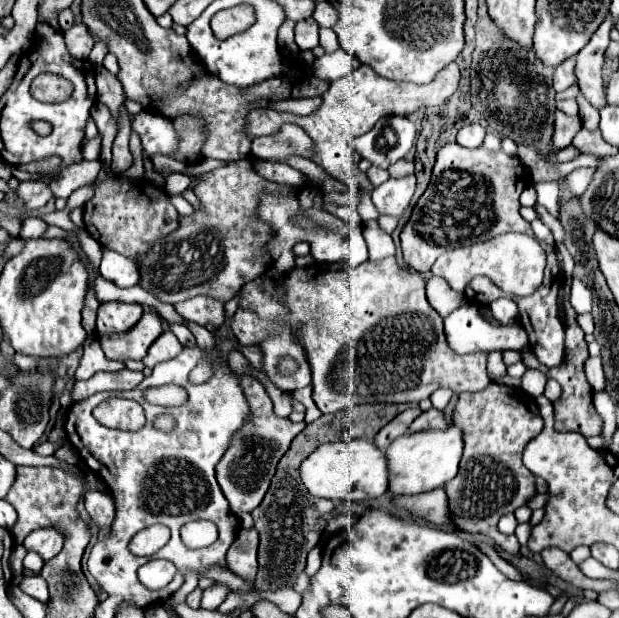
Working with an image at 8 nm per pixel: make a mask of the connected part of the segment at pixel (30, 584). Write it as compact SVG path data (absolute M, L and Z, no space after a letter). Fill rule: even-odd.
M23 576L19 588L21 588L25 594L33 596L35 600L39 600L39 602L47 602L47 600L49 600L47 582L45 582L41 576Z

